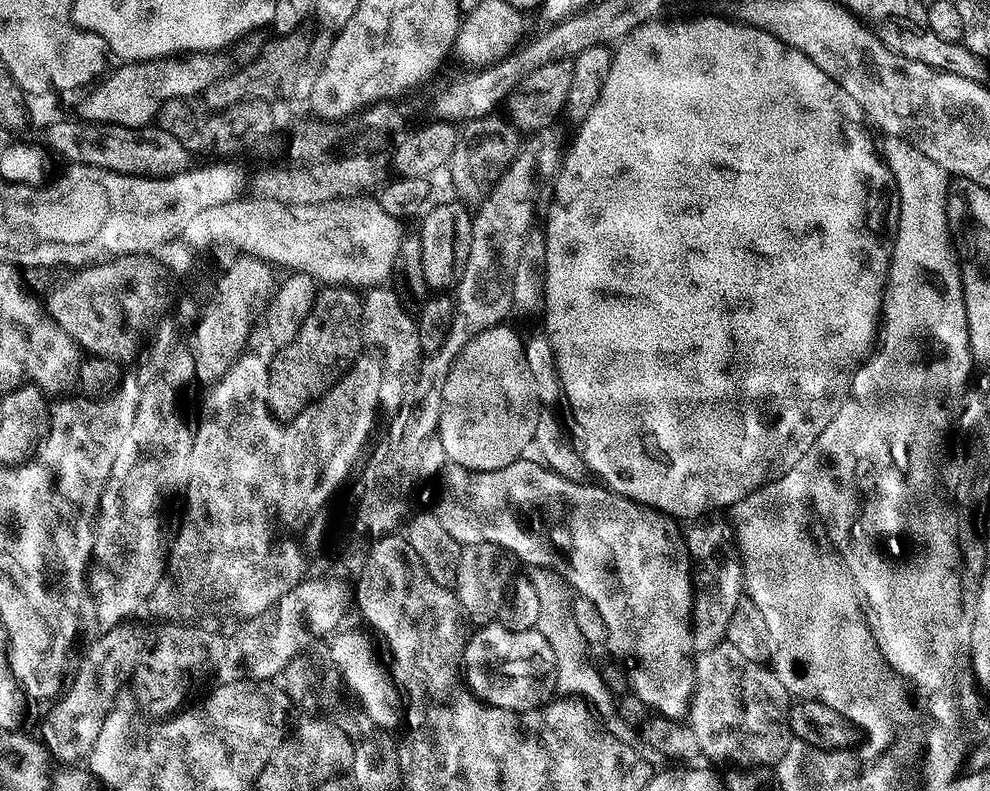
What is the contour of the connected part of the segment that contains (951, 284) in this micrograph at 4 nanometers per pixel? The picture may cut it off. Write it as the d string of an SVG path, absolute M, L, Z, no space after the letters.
M888 138L883 142L885 144L884 148L882 144L882 156L888 165L891 179L894 181L894 188L896 184L896 196L900 199L900 213L896 216L896 241L891 241L890 244L888 283L884 290L882 323L878 328L878 347L852 373L850 377L850 391L839 401L835 418L830 422L830 426L826 426L826 430L822 430L822 434L818 434L818 438L806 450L806 454L802 454L802 458L798 458L798 462L794 462L794 466L790 466L790 470L786 470L786 474L782 474L776 480L771 480L770 483L764 484L758 490L754 490L749 496L737 501L730 508L730 514L732 514L732 528L730 527L730 532L734 537L734 548L736 544L737 550L740 551L740 564L738 560L738 568L742 573L742 592L747 599L754 602L754 606L758 606L758 611L762 613L762 618L766 621L766 630L770 630L770 667L776 673L778 682L782 682L782 686L786 686L786 690L790 694L806 694L807 699L820 700L826 706L830 706L830 710L838 710L838 714L842 714L850 722L854 722L857 728L861 730L864 728L876 728L876 724L904 724L904 708L948 708L948 704L944 704L944 700L948 700L948 696L952 696L952 680L944 680L944 676L952 676L952 672L944 672L944 660L952 660L952 656L956 656L956 624L960 624L960 614L966 610L964 592L960 589L960 584L962 585L962 569L960 566L960 547L956 541L956 521L958 516L954 511L953 505L949 501L948 505L936 493L936 472L932 469L932 464L936 464L940 460L940 451L943 450L944 443L948 440L948 431L951 428L953 431L954 428L954 412L948 409L948 404L944 401L944 392L948 392L951 388L959 386L960 367L963 366L964 360L966 364L966 361L969 359L968 338L962 331L962 301L960 298L958 264L954 259L952 245L948 239L948 223L944 218L946 178L940 167L934 162L930 162L930 158L926 158L926 154L919 152L914 145L905 144L904 141L895 138Z

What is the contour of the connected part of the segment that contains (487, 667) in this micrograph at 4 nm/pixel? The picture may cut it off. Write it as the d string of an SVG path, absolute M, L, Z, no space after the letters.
M491 622L484 624L476 633L467 637L464 651L462 653L462 676L470 687L471 695L477 700L483 700L490 706L499 708L510 708L513 710L523 710L529 707L532 691L536 688L536 683L543 678L547 672L553 671L552 651L550 650L546 638L536 631L535 627L530 628L510 628L506 624Z

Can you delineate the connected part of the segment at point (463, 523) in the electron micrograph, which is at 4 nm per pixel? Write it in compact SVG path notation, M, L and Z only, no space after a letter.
M521 458L496 470L481 472L454 463L447 467L434 513L450 538L462 546L488 540L505 553L513 552L528 566L551 568L558 573L575 595L590 598L597 607L606 625L605 647L622 660L635 660L630 670L633 694L659 715L672 719L685 717L691 703L694 660L692 631L686 621L690 598L678 564L677 525L663 512L618 495L603 485L564 480L536 458Z

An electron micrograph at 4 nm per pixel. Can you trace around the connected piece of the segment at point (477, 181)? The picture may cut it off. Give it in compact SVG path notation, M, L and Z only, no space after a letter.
M486 115L478 120L469 120L459 129L454 154L446 165L448 180L460 200L471 206L479 205L487 196L496 179L501 176L512 160L521 151L521 133L511 123L498 120L497 115Z

